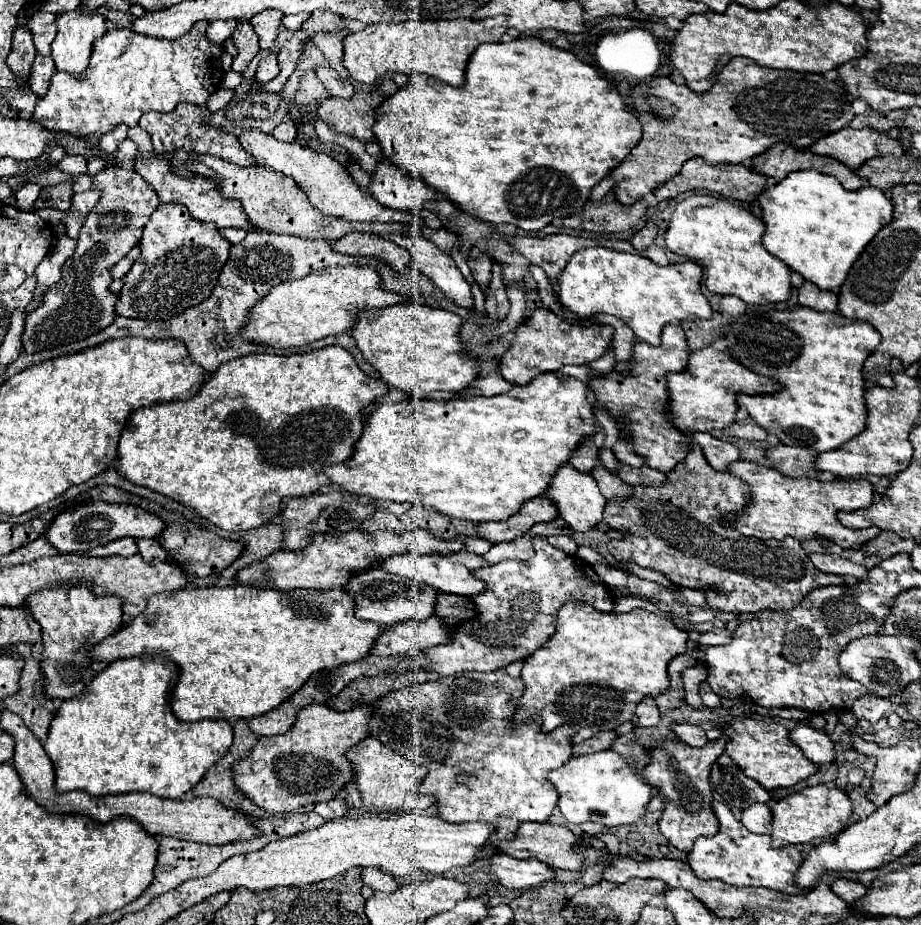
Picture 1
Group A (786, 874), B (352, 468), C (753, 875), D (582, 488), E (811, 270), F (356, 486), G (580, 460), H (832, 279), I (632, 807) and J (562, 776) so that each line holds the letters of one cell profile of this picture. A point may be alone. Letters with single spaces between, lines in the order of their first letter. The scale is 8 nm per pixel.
A C
B F
D
E H
G
I J

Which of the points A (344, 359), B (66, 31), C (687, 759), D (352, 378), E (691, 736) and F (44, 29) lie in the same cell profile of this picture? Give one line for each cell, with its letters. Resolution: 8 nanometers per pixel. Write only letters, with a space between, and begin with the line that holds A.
A D
B
C
E
F

